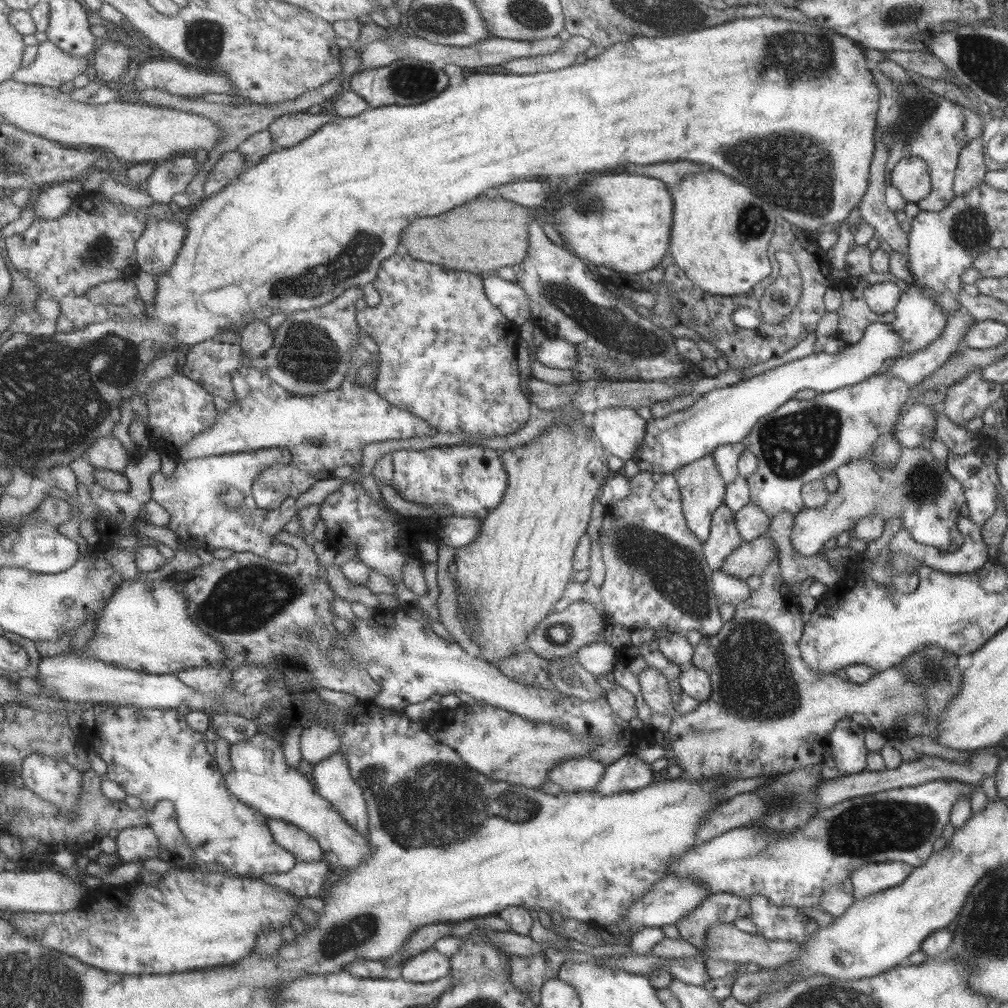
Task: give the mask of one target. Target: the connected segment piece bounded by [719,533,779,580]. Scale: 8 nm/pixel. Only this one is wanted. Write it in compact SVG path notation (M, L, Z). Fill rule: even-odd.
M766 533L750 542L742 541L742 544L724 559L719 571L740 580L761 576L776 559L778 550L777 544Z

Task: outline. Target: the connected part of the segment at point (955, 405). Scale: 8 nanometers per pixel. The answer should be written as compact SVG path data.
M975 368L947 387L941 408L949 420L962 426L962 429L965 422L982 416L993 402L1003 396L1004 384L984 379L982 372L983 368Z

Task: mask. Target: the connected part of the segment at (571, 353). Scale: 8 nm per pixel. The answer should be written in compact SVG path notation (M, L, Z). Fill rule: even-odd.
M552 337L538 348L538 360L551 368L573 370L580 362L578 346L568 340Z

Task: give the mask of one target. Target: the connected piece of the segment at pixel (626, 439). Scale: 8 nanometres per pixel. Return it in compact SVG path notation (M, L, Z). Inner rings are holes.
M608 406L608 408L596 410L590 422L598 443L608 452L614 454L614 456L618 456L623 461L632 459L634 450L645 442L648 422L636 413L636 409Z

